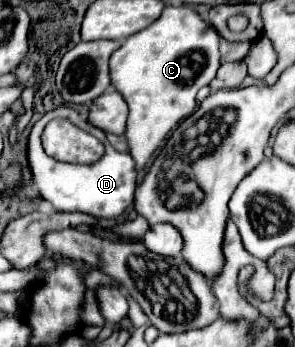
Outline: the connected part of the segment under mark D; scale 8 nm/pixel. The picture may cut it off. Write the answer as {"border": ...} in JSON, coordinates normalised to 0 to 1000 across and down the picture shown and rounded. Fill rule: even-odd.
{"border":[[[197,305],[190,317],[169,317],[163,329],[149,329],[108,369],[102,398],[95,398],[95,461],[102,461],[102,484],[115,501],[115,530],[129,542],[129,553],[142,559],[149,576],[163,576],[197,611],[285,611],[305,622],[325,622],[332,634],[346,628],[400,628],[447,582],[454,582],[454,548],[461,548],[461,490],[454,490],[454,461],[441,444],[407,444],[393,438],[359,386],[298,357],[298,346],[285,346],[251,311],[231,305]],[[183,340],[224,340],[244,357],[258,357],[264,369],[292,375],[298,386],[325,392],[353,421],[359,438],[353,450],[319,467],[319,473],[231,473],[231,467],[190,467],[183,455],[163,455],[163,444],[142,427],[136,392],[156,369],[156,357]]]}

